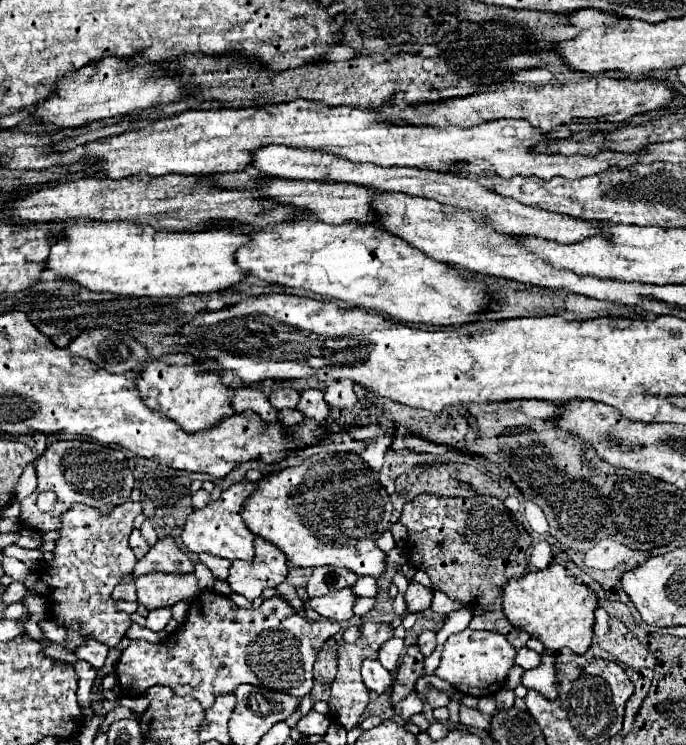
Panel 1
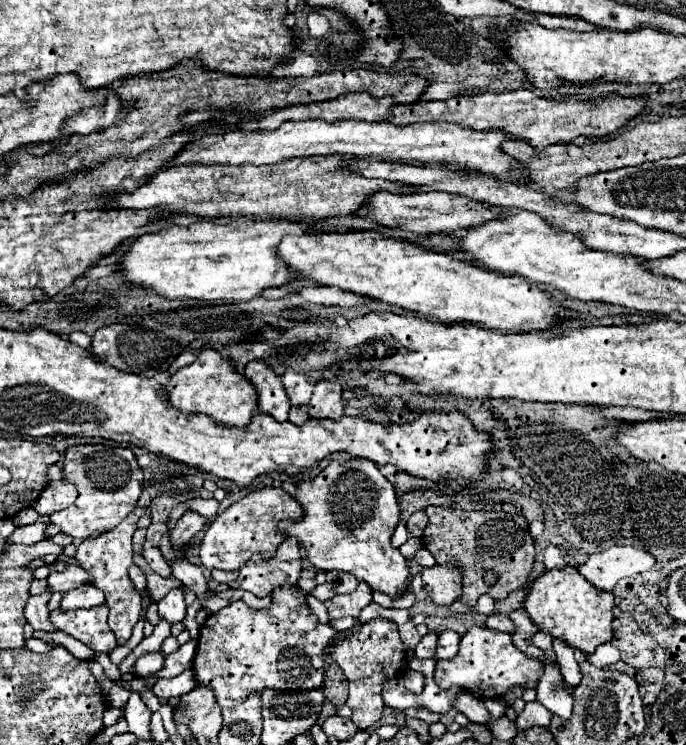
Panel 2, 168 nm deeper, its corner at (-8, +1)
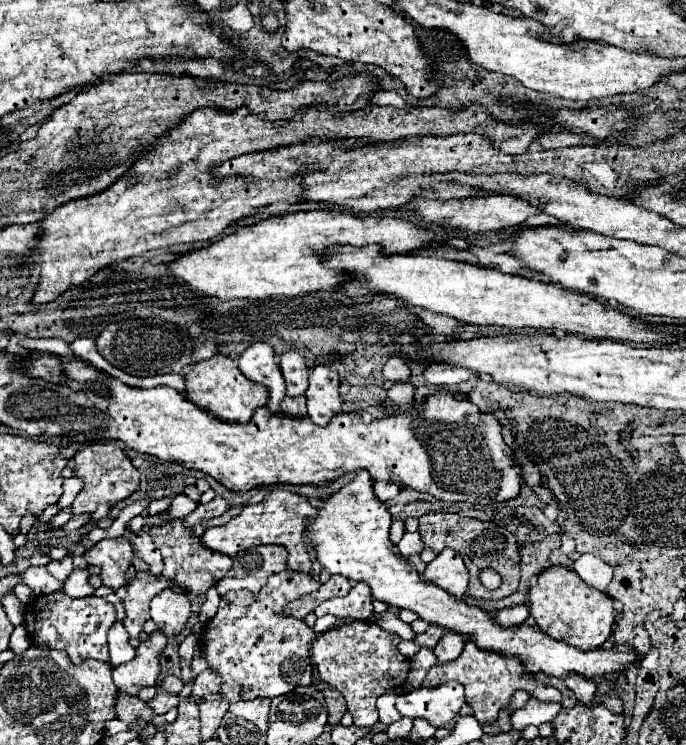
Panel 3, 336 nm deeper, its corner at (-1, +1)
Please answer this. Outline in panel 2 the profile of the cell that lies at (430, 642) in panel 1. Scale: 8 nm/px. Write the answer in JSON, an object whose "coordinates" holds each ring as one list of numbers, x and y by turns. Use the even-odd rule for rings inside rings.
{"coordinates":[[444,631,438,637,438,647,436,647,436,657,438,659,452,659,458,653,460,645,460,635,454,631]]}

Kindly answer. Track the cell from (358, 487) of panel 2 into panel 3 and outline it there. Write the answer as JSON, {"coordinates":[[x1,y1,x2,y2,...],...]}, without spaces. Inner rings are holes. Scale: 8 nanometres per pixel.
{"coordinates":[[365,469,359,471,355,479,349,481,341,491,333,493,329,499,323,499,321,503,323,505,317,507,317,517,309,517,307,521,307,539,313,543,317,561,333,575,367,583,377,601,395,605,399,609,409,609,429,623,447,627,461,635,469,635,481,649,501,651,503,655,517,655,529,673,543,671,545,675,553,677,579,673,583,677,595,679,613,671,621,671,635,661,631,647,599,647,593,651,579,651,565,641,551,639,537,625,503,629,487,615,487,611,465,605,461,599,445,593,441,587,425,583,421,575,407,563,407,559,399,555,397,545,389,541,391,515,387,503,377,499,373,491,373,479]]}

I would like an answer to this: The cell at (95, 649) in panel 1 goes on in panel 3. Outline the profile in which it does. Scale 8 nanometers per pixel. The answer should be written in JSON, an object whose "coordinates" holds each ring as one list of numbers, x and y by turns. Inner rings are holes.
{"coordinates":[[51,593,37,597,25,613,25,629,35,643,47,643,51,649,63,649,73,663,83,659,109,661,107,629,115,623,115,609,105,599,95,595,89,597,67,597,63,593]]}

